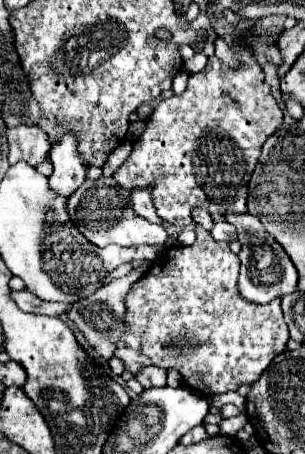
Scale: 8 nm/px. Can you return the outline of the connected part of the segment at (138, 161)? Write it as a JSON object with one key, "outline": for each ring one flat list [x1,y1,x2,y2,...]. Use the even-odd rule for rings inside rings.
{"outline":[[240,19,232,33,232,43,236,45,234,55,240,61,238,67,228,67,222,63,216,55,208,59,208,65,204,71,188,77,188,87,184,93,174,95,170,99,162,99,150,119,148,127,142,133,142,137,133,142,130,157,118,167,118,171,112,175,114,181,132,191,150,187,150,183,158,181,158,185,152,189,152,199,158,215,178,227,186,227,192,223,190,211,192,207,208,209,210,215,214,213,244,213,246,211,246,199,248,199,248,181,250,175,258,163,260,149,264,141,280,127,282,123,282,109,274,101,270,87,264,81,264,71,258,65,258,61,252,57,252,49,246,45,246,35,252,31,254,21]]}

